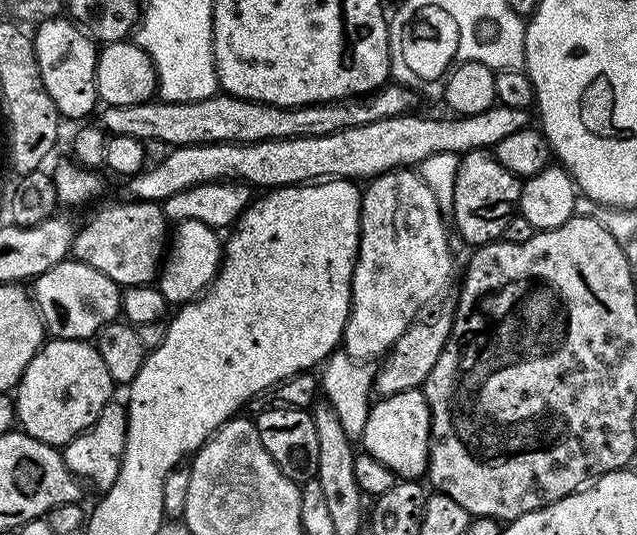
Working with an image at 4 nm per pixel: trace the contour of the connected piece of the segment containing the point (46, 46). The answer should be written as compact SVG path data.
M66 16L49 18L43 22L37 23L33 31L34 51L36 52L36 64L40 68L40 80L44 80L44 88L48 96L52 96L52 104L56 104L59 115L64 118L73 118L75 120L86 120L90 113L95 113L99 105L98 85L94 77L96 76L96 64L98 63L99 47L93 38L78 25L77 22Z

